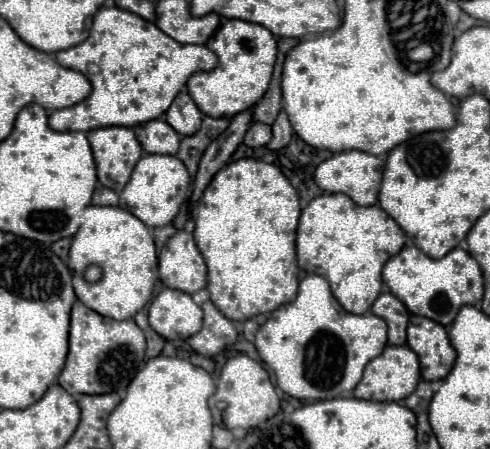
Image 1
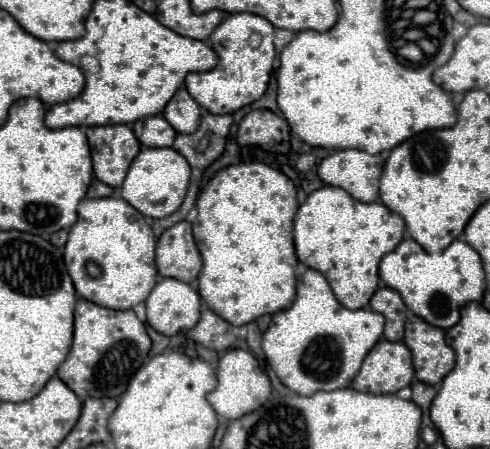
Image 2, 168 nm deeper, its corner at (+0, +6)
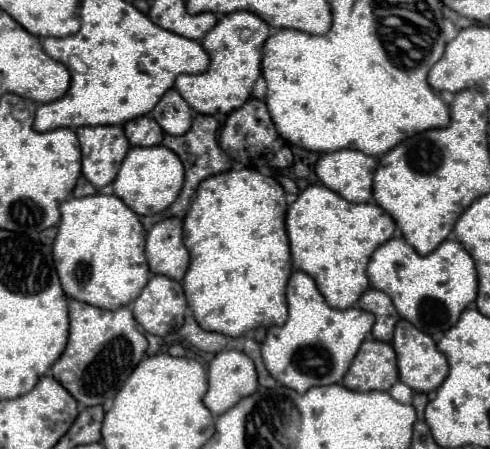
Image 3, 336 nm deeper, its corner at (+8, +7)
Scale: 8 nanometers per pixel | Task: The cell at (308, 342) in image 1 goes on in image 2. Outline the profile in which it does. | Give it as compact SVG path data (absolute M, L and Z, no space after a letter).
M306 270L298 278L298 296L294 304L272 316L262 336L262 350L284 386L300 396L312 396L316 390L348 388L360 370L368 350L378 342L384 330L384 316L368 308L338 308L326 278L316 270Z

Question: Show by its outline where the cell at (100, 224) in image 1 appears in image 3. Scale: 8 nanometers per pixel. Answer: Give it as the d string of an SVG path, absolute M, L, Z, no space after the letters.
M116 195L72 197L62 203L62 221L54 239L54 265L68 297L102 309L130 305L151 277L144 255L146 231L132 209Z

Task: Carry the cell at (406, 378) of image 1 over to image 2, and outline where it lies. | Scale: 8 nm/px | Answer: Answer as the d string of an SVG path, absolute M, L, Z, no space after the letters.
M380 340L362 362L354 388L372 394L396 394L414 378L412 356L404 342Z

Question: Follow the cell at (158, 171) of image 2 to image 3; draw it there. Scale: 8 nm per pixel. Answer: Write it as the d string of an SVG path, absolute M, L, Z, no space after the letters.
M156 145L156 147L132 147L128 151L128 157L124 157L118 177L114 179L112 185L116 197L120 197L134 213L152 215L164 211L176 201L182 183L184 183L182 161L170 149L164 149L164 145Z

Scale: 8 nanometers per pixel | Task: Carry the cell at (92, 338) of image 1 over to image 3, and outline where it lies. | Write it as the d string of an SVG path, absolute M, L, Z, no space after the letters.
M68 299L68 309L70 339L60 359L52 365L52 377L60 381L68 389L68 393L76 397L78 403L86 407L102 405L106 399L114 399L114 395L128 379L132 369L140 363L148 347L148 341L128 307L108 311L76 299Z

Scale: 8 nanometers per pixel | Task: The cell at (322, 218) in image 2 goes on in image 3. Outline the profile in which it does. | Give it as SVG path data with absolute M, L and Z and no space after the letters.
M320 183L306 187L286 213L294 269L308 273L328 305L336 309L356 305L362 293L370 287L366 277L370 255L394 235L394 229L394 219L376 203L350 203Z

